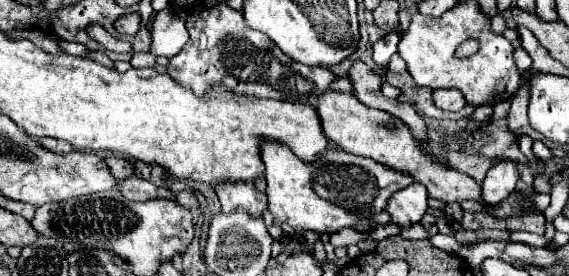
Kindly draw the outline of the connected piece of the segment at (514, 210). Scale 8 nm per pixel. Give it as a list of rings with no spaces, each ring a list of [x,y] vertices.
[[[339,91],[321,93],[321,97],[317,97],[315,107],[317,107],[317,113],[321,117],[321,129],[323,129],[325,137],[329,137],[331,143],[335,143],[337,147],[341,147],[347,153],[369,157],[381,165],[393,167],[393,169],[403,171],[403,173],[411,173],[415,181],[419,181],[427,187],[431,197],[441,199],[443,203],[463,201],[463,199],[479,201],[487,207],[487,215],[493,215],[497,219],[507,219],[513,215],[523,215],[523,213],[535,211],[529,195],[519,193],[519,191],[511,193],[505,201],[501,201],[497,205],[485,203],[481,199],[481,185],[473,177],[459,173],[459,171],[453,171],[453,169],[445,167],[443,163],[437,163],[435,159],[425,155],[423,149],[419,147],[417,139],[409,133],[409,127],[401,119],[397,119],[385,111],[369,109],[367,105],[361,105],[361,101],[357,101],[357,97],[353,97],[353,93],[339,93]]]

